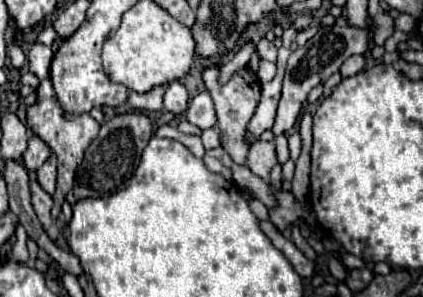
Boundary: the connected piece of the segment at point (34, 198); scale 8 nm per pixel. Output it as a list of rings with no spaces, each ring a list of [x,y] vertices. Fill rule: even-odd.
[[[30,181],[30,201],[32,201],[32,207],[44,227],[44,231],[50,235],[52,241],[56,241],[58,237],[58,227],[56,223],[52,221],[50,217],[50,209],[52,209],[52,197],[36,183],[36,181]]]

